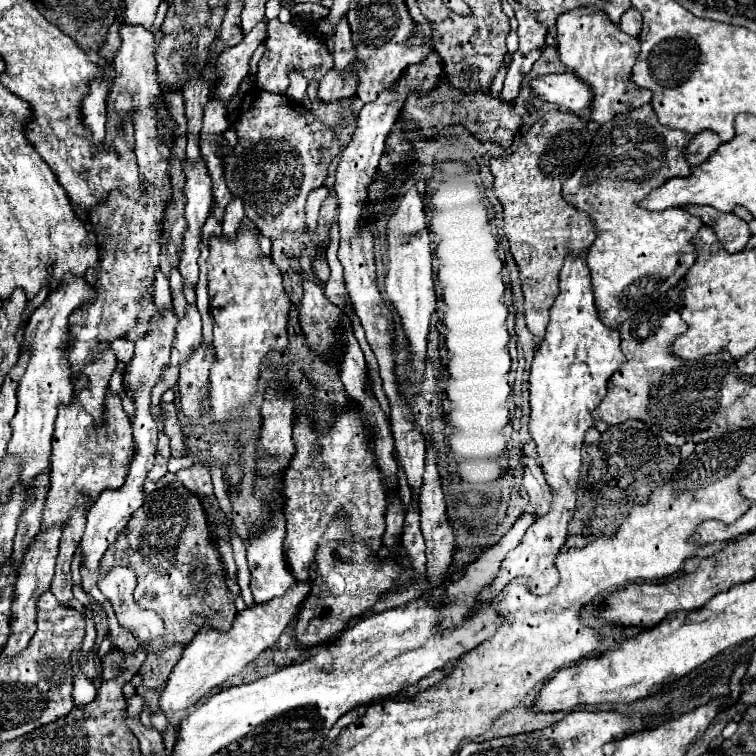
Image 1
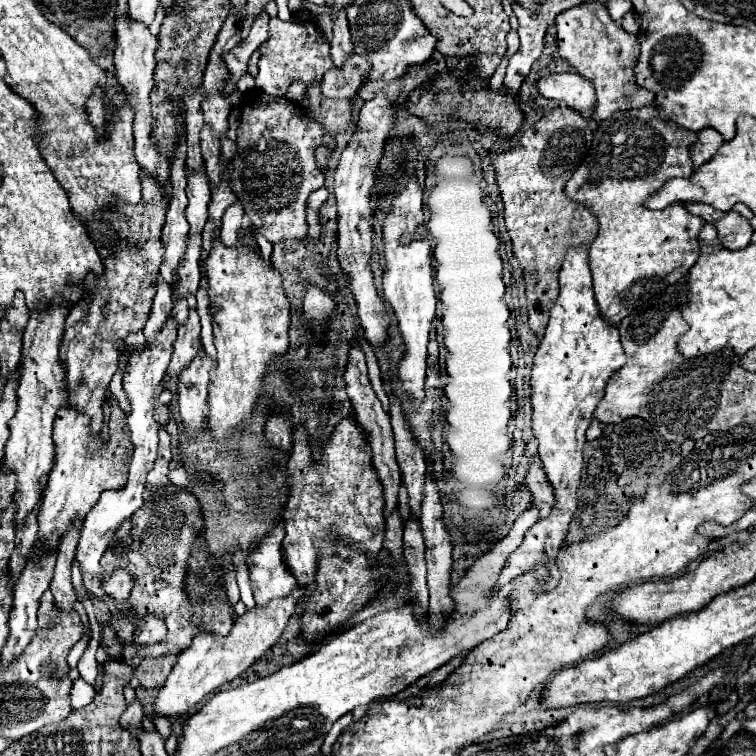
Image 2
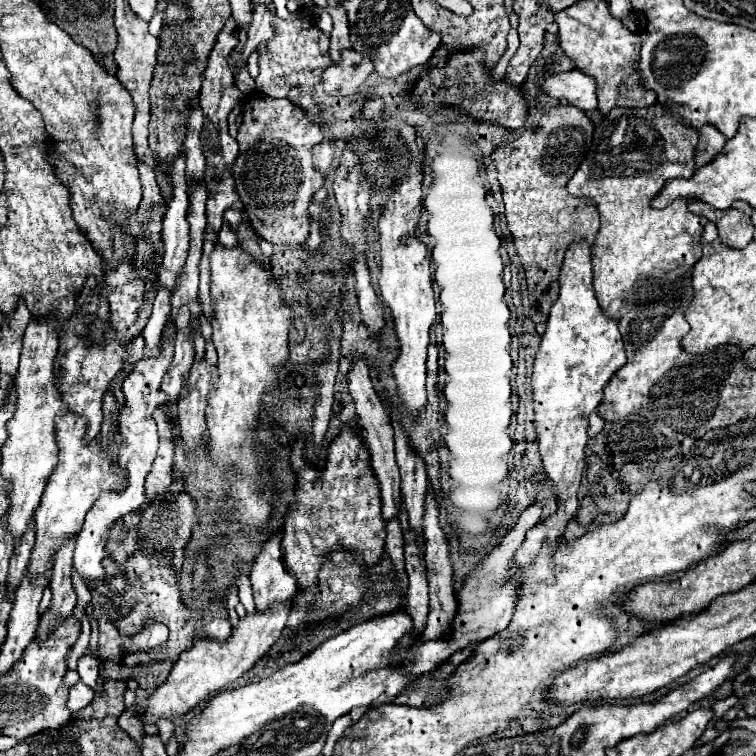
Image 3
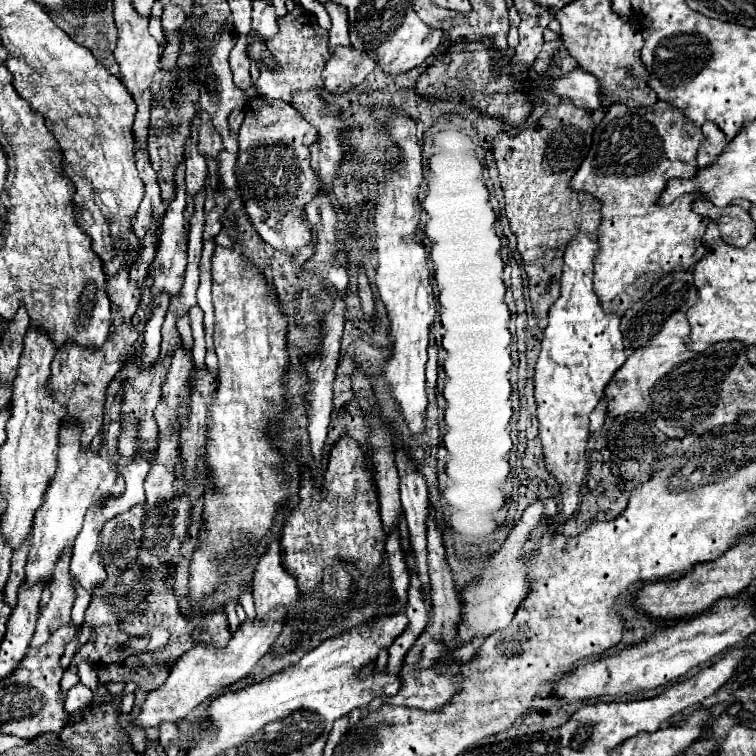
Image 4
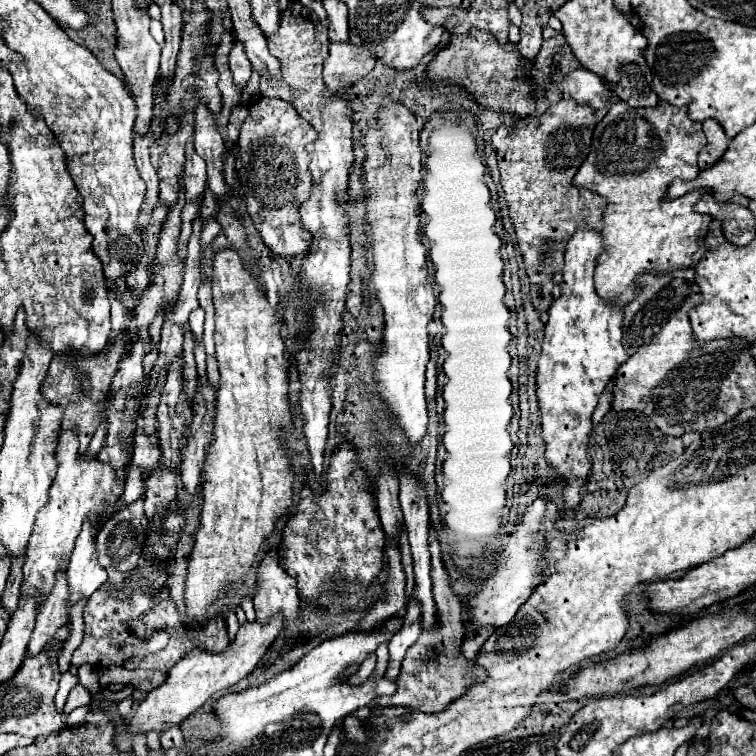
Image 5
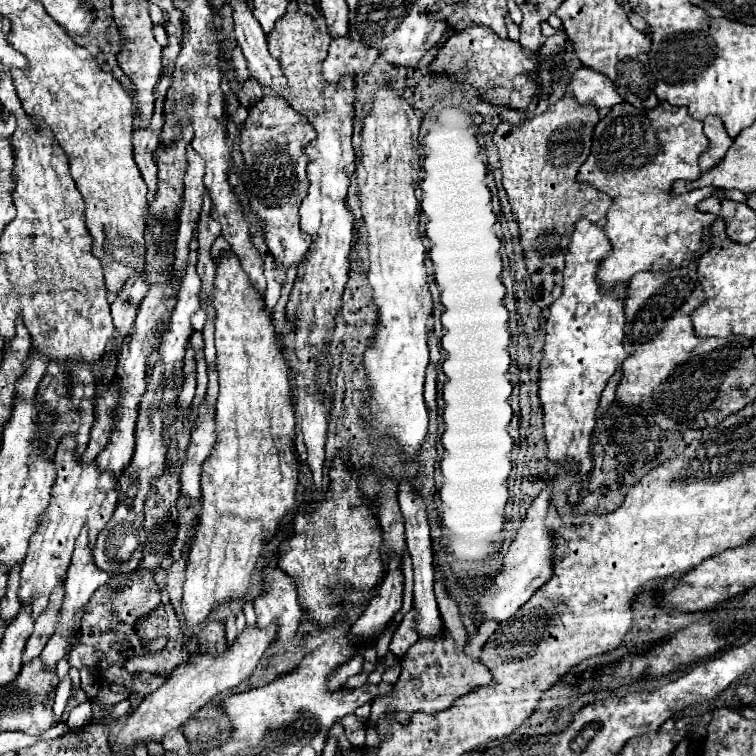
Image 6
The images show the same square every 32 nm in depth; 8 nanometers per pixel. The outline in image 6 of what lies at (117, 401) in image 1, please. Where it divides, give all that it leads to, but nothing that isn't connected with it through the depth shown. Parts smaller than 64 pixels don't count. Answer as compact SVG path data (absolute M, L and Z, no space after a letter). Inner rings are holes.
M64 436L64 440L60 440L56 446L54 462L58 476L52 486L52 500L44 510L44 516L40 516L40 530L30 540L18 590L20 602L32 604L34 618L44 612L52 590L60 584L60 578L66 576L74 542L84 524L90 528L90 546L94 546L96 536L112 518L118 502L118 478L108 470L100 470L96 462L86 464L82 460L76 460L76 440L72 436Z

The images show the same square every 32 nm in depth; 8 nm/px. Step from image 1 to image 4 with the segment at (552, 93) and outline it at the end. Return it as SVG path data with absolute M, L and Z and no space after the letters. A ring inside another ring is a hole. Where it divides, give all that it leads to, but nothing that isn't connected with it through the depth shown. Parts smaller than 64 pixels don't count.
M580 68L552 80L550 86L552 86L552 92L556 96L568 98L578 108L586 108L590 112L602 108L600 106L600 84L598 84L598 80Z

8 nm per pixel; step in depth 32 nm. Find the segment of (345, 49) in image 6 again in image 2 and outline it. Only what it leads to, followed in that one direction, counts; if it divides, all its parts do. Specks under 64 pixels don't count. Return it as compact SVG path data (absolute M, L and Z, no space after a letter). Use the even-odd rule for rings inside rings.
M350 56L342 68L332 68L324 74L320 82L322 96L326 98L354 98L362 86L364 76L370 72L368 60L364 56Z

